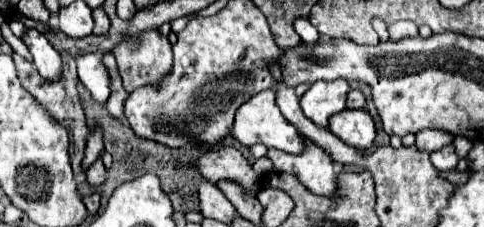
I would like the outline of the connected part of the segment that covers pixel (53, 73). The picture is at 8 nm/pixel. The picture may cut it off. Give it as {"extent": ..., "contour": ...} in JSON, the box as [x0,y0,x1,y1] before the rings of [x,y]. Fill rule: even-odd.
{"extent":[21,29,63,81],"contour":[[[27,29],[27,31],[23,33],[21,41],[29,47],[37,71],[39,71],[45,79],[53,79],[53,81],[59,79],[63,61],[61,61],[61,55],[49,45],[49,41],[47,41],[37,29]]]}

